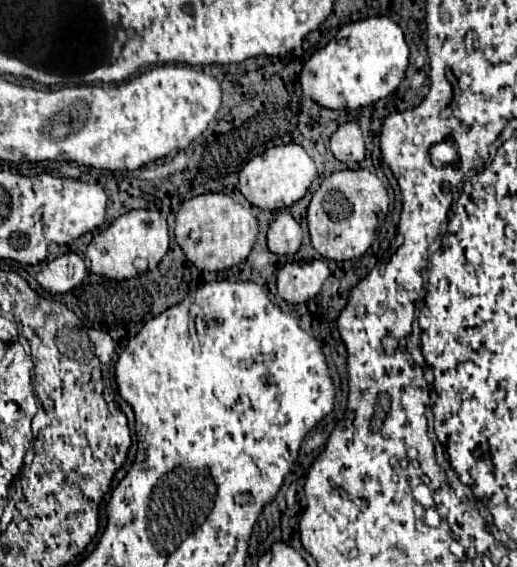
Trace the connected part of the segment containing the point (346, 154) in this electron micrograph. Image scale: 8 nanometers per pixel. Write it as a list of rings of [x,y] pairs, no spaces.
[[[353,121],[339,125],[331,135],[331,151],[343,163],[361,163],[365,157],[365,143],[359,125]]]

